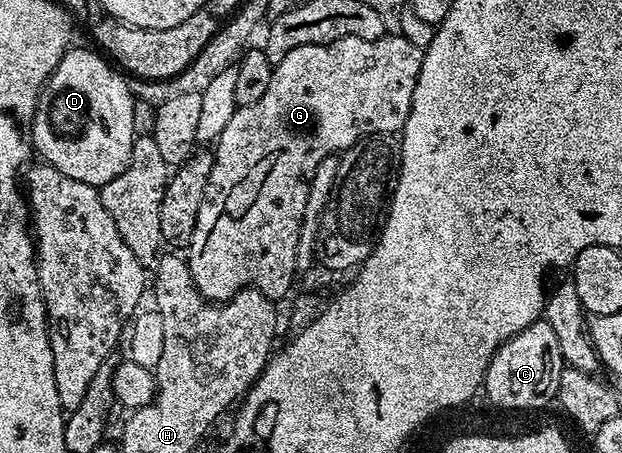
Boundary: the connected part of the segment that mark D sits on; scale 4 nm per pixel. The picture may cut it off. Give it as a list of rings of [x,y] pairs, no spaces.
[[[70,47],[59,66],[55,66],[55,70],[49,75],[48,82],[41,90],[41,97],[37,100],[31,139],[36,155],[44,163],[67,174],[67,178],[100,186],[123,174],[131,160],[131,146],[135,139],[131,110],[135,97],[129,88],[129,80],[100,51],[90,48]]]

